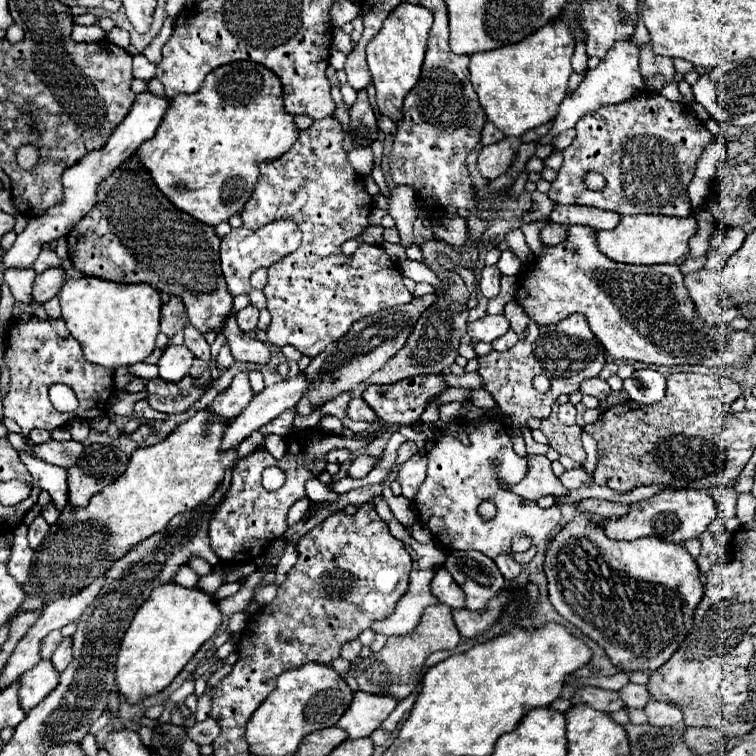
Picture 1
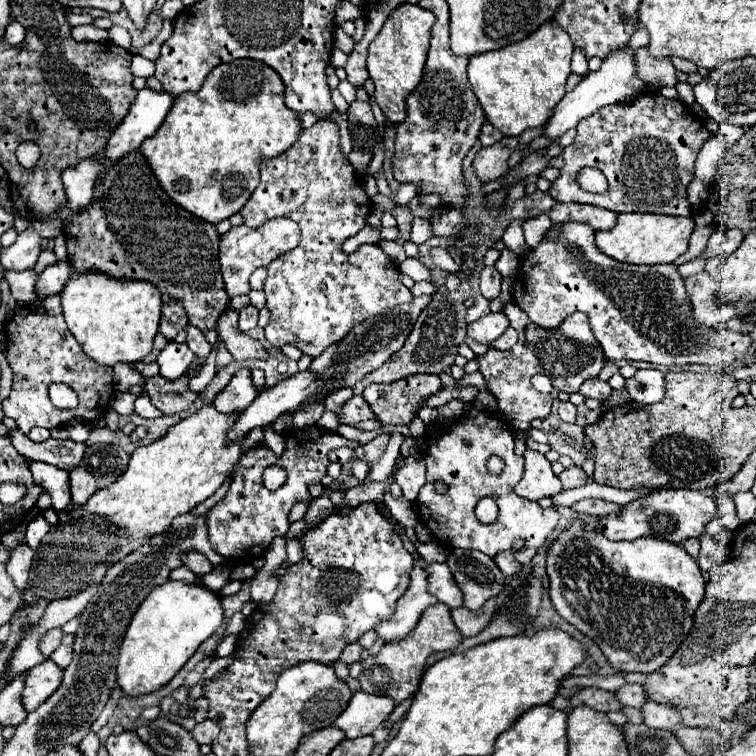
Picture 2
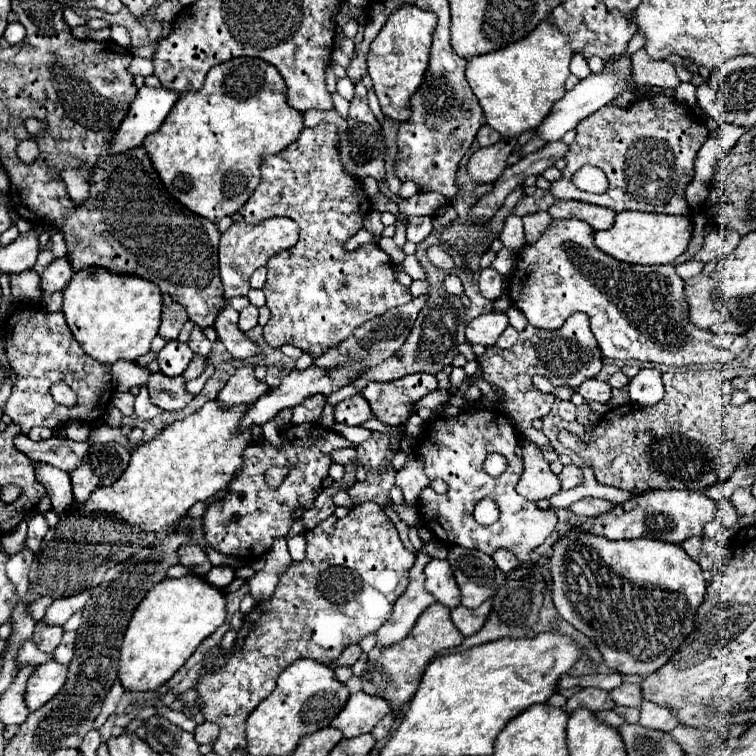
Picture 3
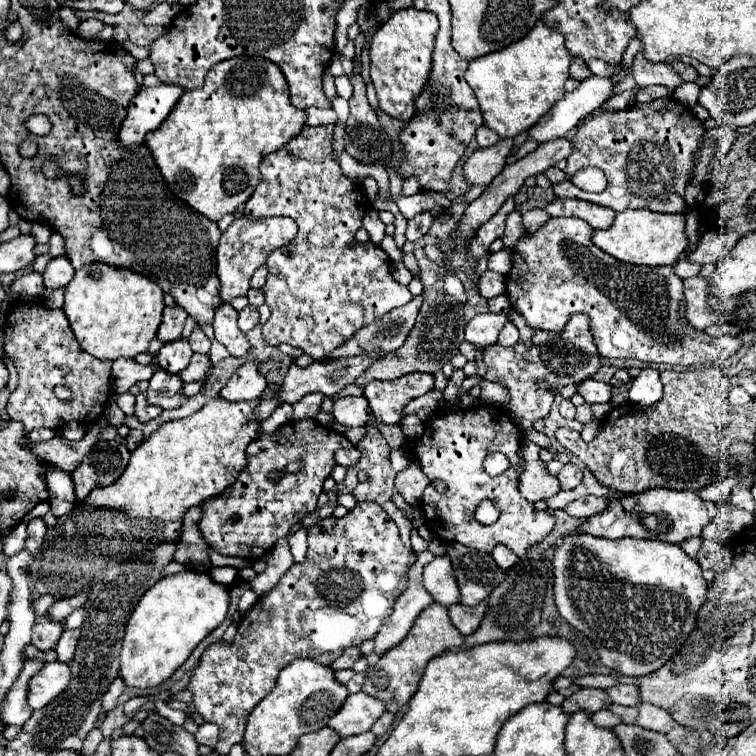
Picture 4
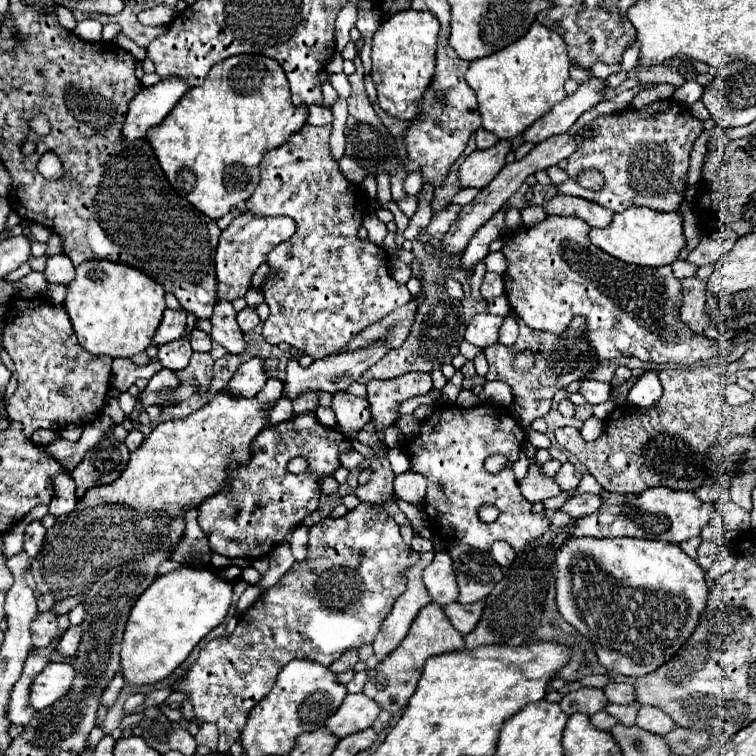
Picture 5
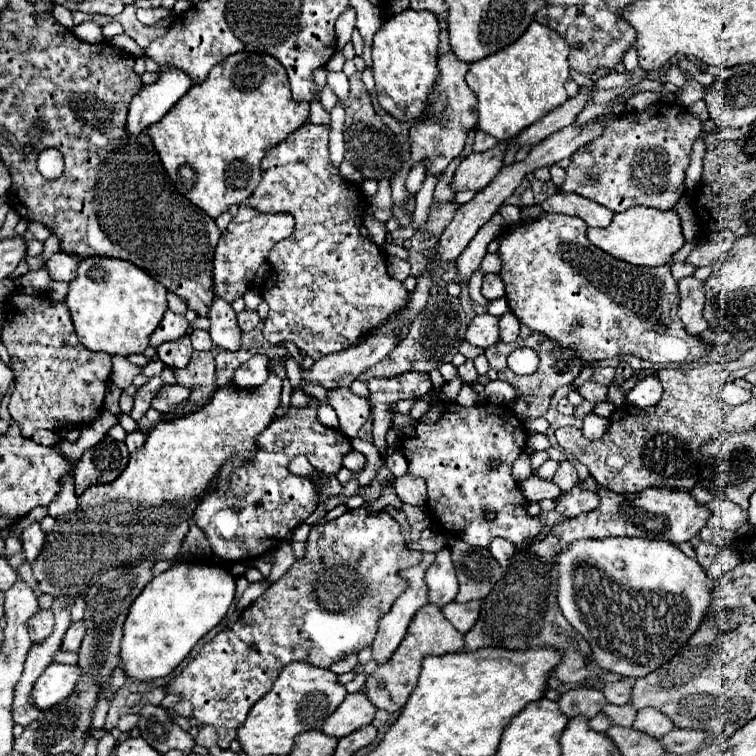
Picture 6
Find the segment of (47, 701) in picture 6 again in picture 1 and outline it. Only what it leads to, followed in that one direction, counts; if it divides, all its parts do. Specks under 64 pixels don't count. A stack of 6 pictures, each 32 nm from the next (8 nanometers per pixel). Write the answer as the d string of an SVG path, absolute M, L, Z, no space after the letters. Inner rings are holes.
M42 660L32 670L24 672L20 678L20 706L30 712L40 704L60 682L60 672L50 664L50 660Z

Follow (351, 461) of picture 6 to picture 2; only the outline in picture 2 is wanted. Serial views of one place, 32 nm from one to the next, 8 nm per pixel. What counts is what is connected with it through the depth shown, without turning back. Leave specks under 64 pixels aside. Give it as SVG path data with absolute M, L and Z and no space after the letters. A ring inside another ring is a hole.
M338 448L338 450L332 450L330 452L330 460L332 462L338 462L338 464L346 464L354 458L354 450L352 448Z

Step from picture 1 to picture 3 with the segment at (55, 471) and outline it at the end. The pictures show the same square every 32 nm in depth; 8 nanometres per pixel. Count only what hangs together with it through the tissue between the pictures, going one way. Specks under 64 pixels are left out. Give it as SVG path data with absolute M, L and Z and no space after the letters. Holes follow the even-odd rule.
M42 462L36 464L36 472L40 472L40 480L44 480L44 488L48 488L52 510L58 516L64 514L74 504L72 482L70 482L68 472L48 466L48 464L42 464Z

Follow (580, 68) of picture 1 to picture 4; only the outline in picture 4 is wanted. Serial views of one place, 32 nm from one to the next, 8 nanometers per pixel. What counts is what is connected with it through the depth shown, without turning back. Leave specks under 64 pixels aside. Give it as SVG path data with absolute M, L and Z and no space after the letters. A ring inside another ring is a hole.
M578 58L572 60L572 64L570 64L570 76L572 76L572 78L576 78L578 82L582 82L582 80L586 80L590 74L592 74L592 72L588 70L586 64L580 64Z

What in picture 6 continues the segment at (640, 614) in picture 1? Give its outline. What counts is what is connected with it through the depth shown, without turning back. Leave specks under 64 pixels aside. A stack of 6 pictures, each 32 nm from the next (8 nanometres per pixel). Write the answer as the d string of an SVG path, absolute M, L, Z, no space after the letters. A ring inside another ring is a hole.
M648 538L576 540L556 560L560 572L558 604L564 618L588 640L600 668L626 678L646 676L668 662L698 630L710 610L712 590L706 584L706 572L672 542Z

